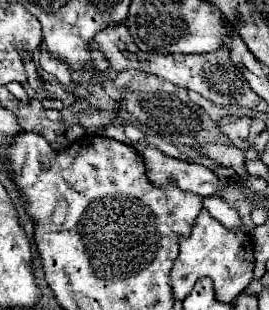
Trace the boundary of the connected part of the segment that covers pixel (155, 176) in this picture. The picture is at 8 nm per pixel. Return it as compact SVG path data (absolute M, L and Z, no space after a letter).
M131 144L131 146L137 148L139 156L143 156L147 178L155 186L179 186L203 198L211 196L219 186L217 176L201 164L189 164L189 162L165 156L155 146L137 146L137 144Z

